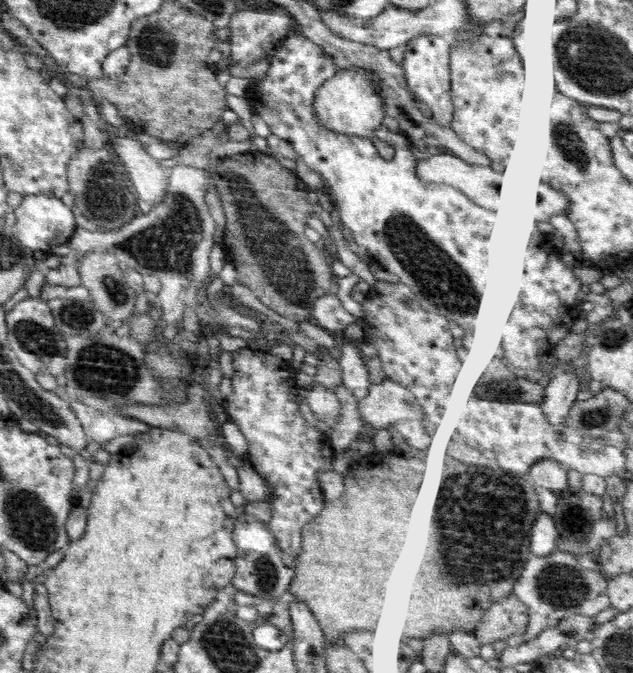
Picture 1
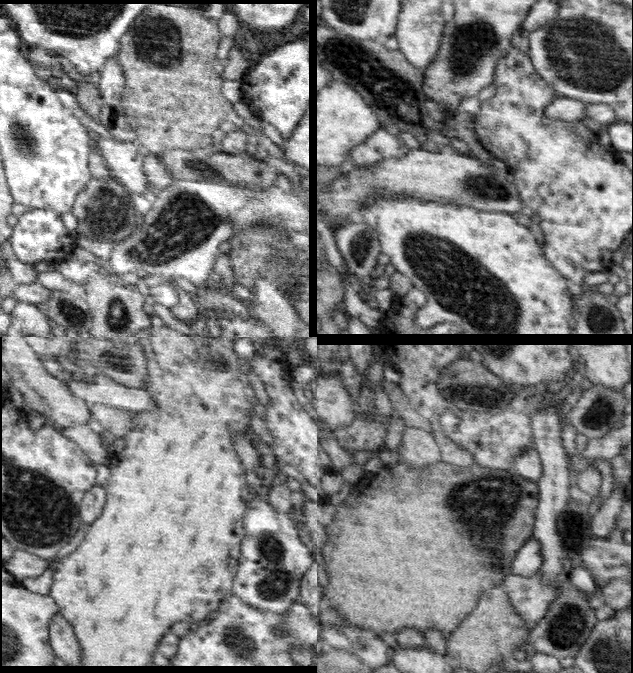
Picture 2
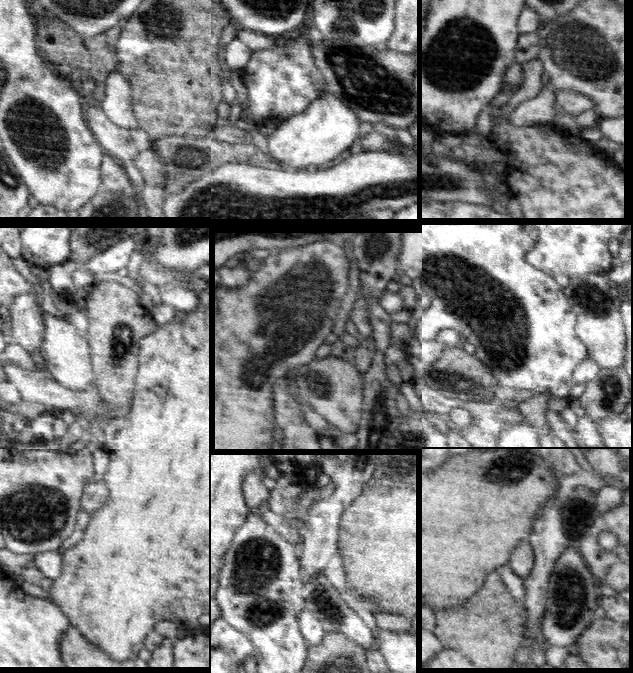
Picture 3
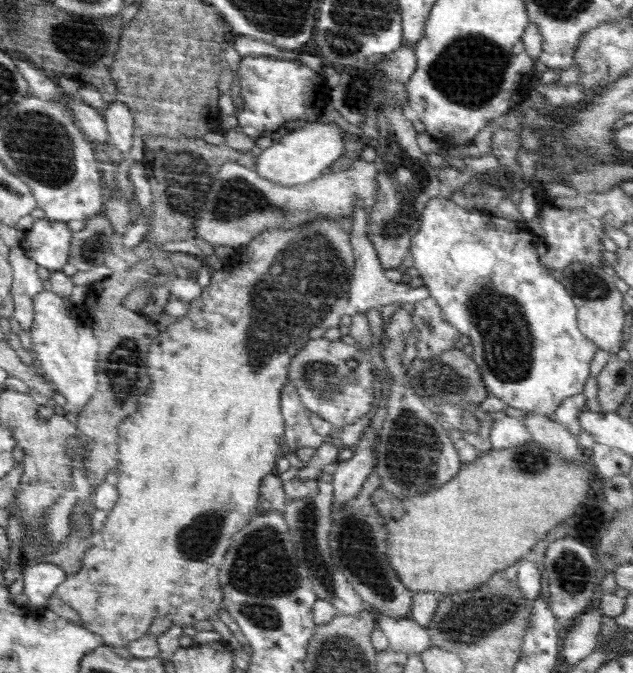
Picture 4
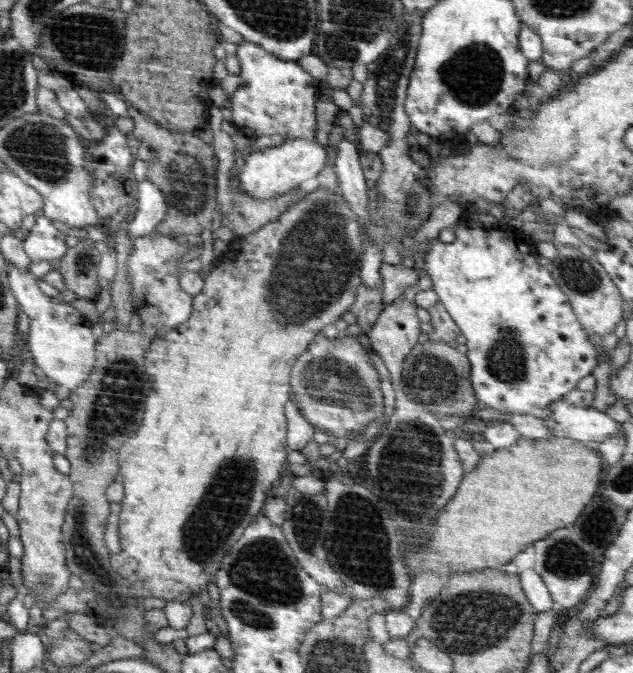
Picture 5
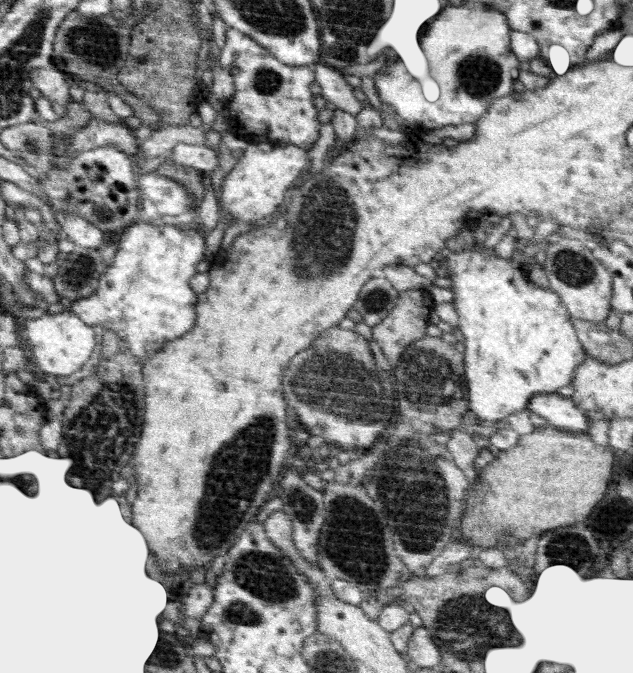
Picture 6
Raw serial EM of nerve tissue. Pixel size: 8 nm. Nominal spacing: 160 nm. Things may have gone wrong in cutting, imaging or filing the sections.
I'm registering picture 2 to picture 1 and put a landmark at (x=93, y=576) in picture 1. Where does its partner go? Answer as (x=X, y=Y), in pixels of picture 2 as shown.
(x=100, y=570)

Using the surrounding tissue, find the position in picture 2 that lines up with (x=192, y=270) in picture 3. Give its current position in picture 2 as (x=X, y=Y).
(x=186, y=271)

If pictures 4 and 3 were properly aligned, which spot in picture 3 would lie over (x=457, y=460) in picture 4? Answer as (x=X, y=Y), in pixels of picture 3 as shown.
(x=452, y=455)

